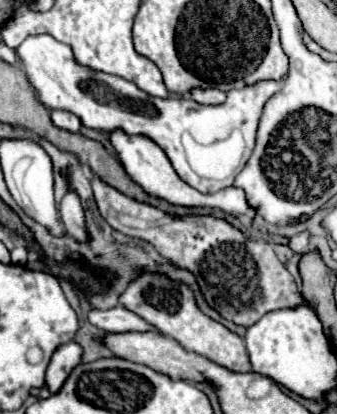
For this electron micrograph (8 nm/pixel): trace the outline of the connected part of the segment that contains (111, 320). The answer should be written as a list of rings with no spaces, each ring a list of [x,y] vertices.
[[[113,307],[109,311],[99,311],[93,309],[89,313],[89,321],[107,331],[107,333],[147,333],[147,331],[157,331],[153,325],[147,325],[147,321],[143,321],[139,315],[131,313],[125,307]]]

